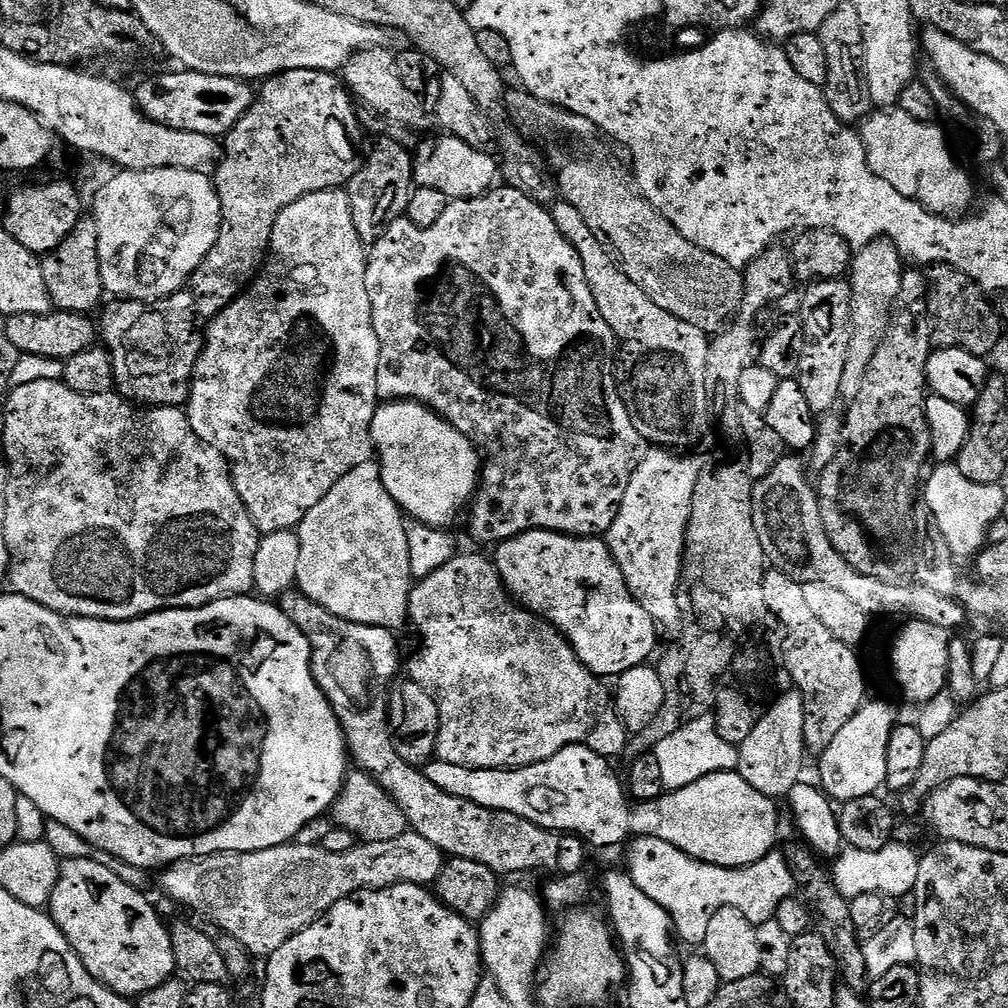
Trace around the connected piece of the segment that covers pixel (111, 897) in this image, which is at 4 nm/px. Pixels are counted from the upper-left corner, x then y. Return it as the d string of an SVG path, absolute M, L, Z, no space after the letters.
M65 859L60 866L54 894L48 900L47 911L58 930L62 930L66 942L70 942L78 954L82 966L86 966L99 984L106 985L111 992L117 992L120 996L137 998L162 986L177 971L169 925L160 921L155 906L148 899L145 893L122 882L114 872L106 870L94 859Z

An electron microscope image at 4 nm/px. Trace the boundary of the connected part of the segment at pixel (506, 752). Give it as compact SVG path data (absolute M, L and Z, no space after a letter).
M458 554L450 562L446 562L446 566L434 570L434 574L419 581L410 594L408 617L411 627L420 628L420 649L413 654L409 664L407 661L406 672L412 675L409 676L411 683L422 686L434 698L440 715L435 759L467 768L525 768L558 754L558 750L562 750L567 744L583 744L587 741L602 711L601 681L589 668L582 666L578 654L574 654L568 639L549 620L544 620L536 613L528 611L513 599L505 588L495 563L489 557L487 560L484 556Z

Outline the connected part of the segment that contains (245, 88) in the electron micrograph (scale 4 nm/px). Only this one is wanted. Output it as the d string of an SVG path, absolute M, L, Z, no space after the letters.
M187 70L175 71L146 80L134 88L137 108L154 122L174 130L190 130L190 134L223 138L250 110L254 88L249 81Z

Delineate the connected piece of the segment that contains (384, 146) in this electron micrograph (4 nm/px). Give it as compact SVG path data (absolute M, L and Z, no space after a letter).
M384 140L372 153L367 153L358 174L346 185L350 210L354 214L354 227L365 246L375 244L394 222L408 211L414 187L414 156L396 140Z

